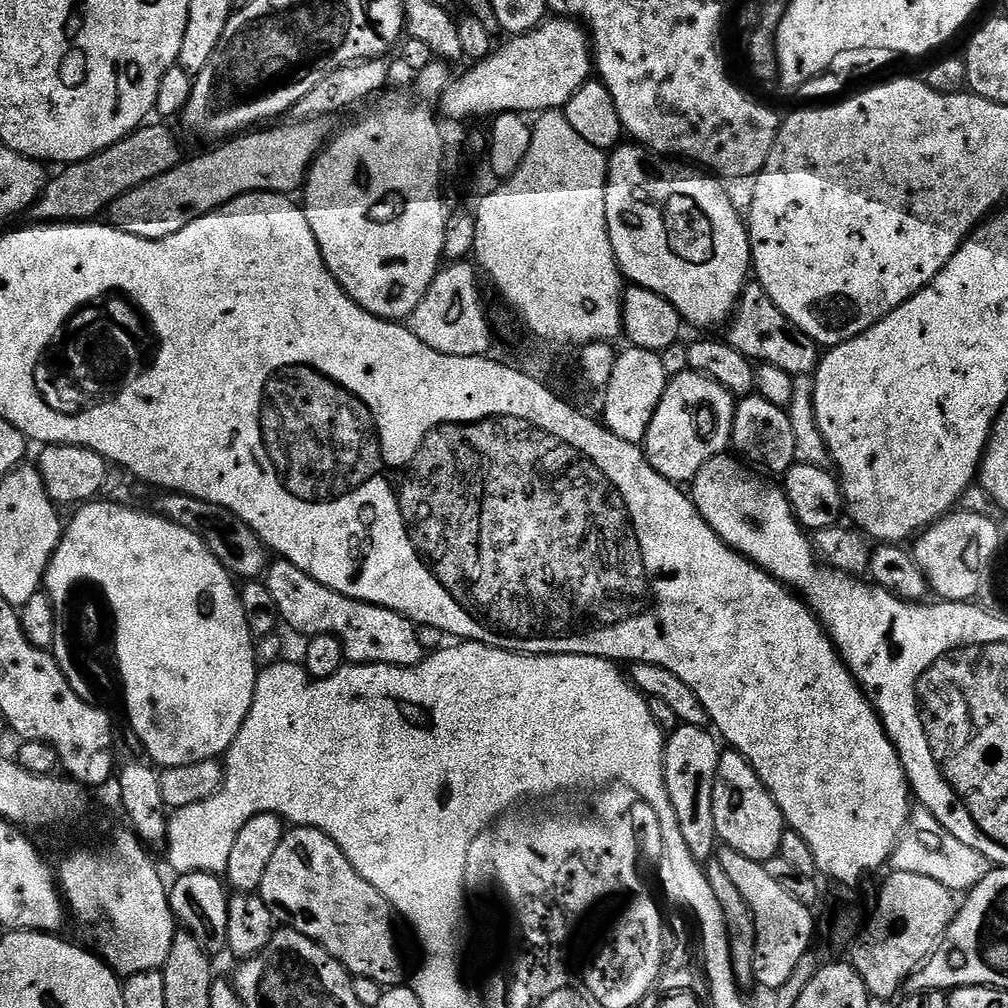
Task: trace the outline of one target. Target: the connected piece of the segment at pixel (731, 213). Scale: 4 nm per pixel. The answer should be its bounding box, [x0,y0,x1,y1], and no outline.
[606,142,752,328]

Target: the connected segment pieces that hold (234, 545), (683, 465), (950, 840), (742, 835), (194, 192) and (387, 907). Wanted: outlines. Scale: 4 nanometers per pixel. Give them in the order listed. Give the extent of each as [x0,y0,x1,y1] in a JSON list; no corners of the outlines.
[[154,490,270,582],[642,371,737,486],[890,806,994,894],[714,750,786,862],[110,118,329,240],[258,827,404,986]]

